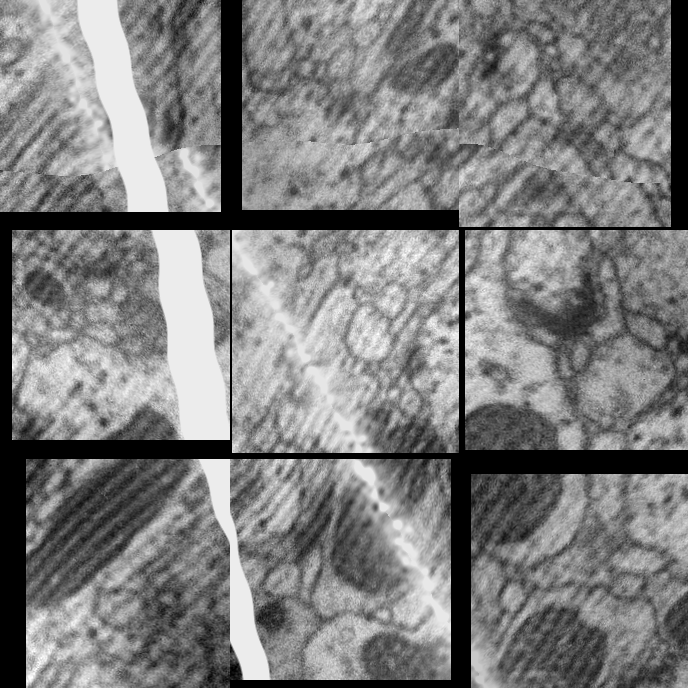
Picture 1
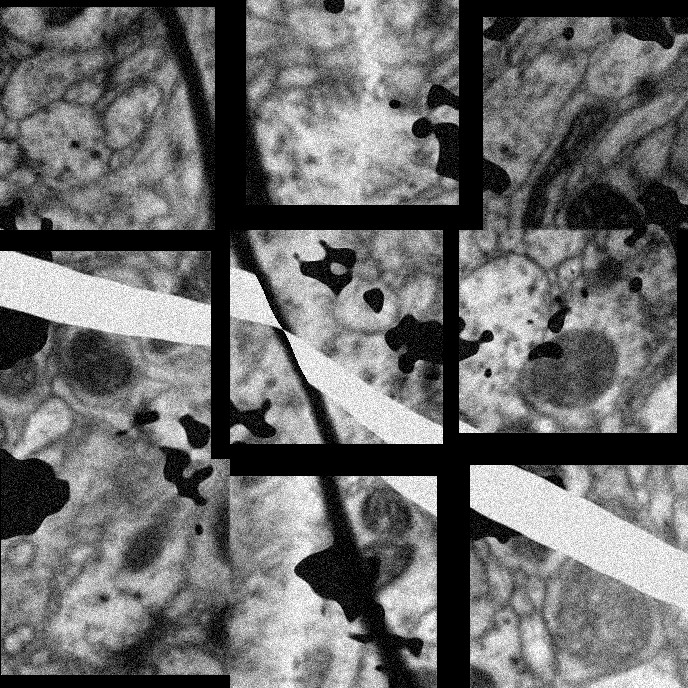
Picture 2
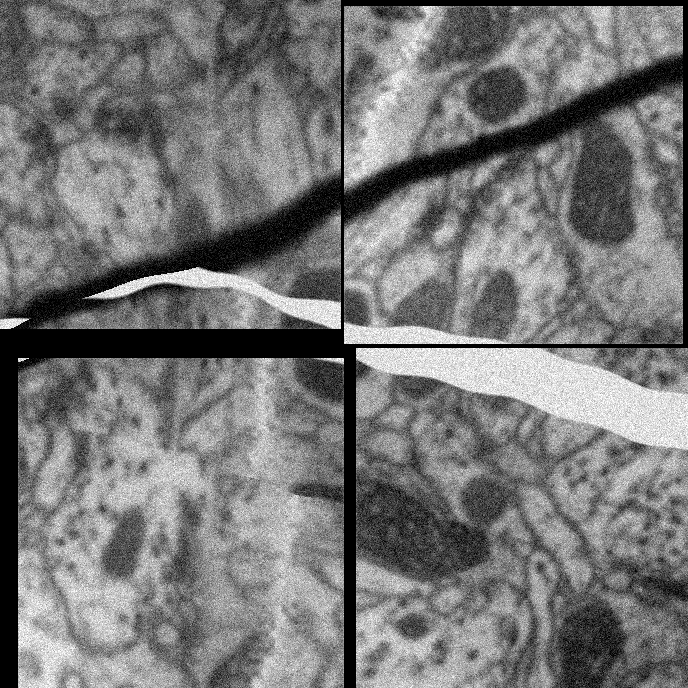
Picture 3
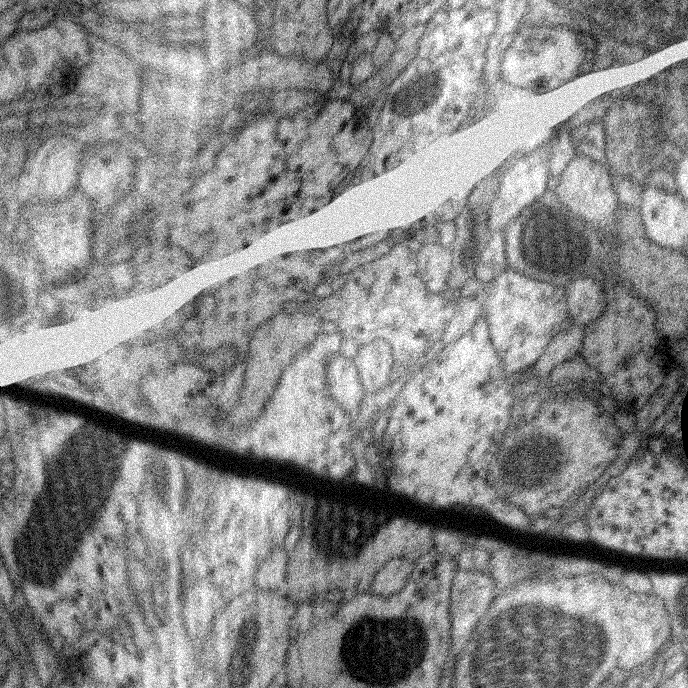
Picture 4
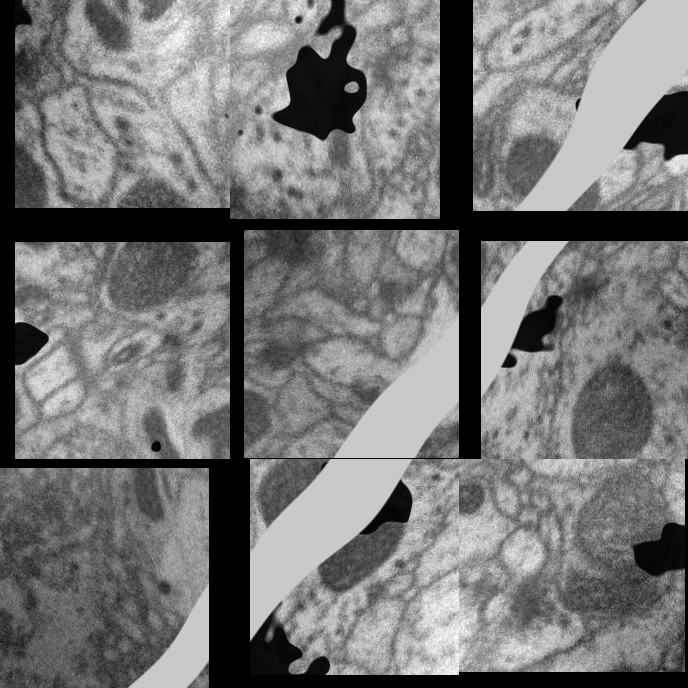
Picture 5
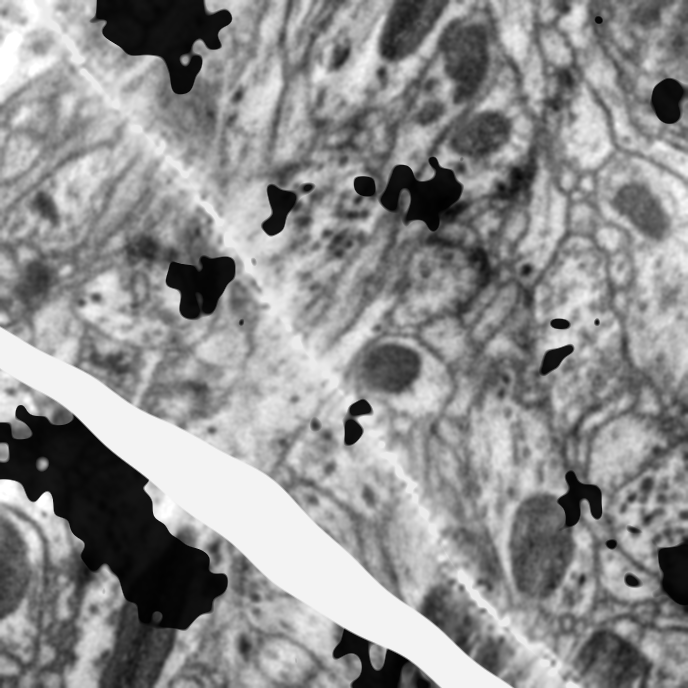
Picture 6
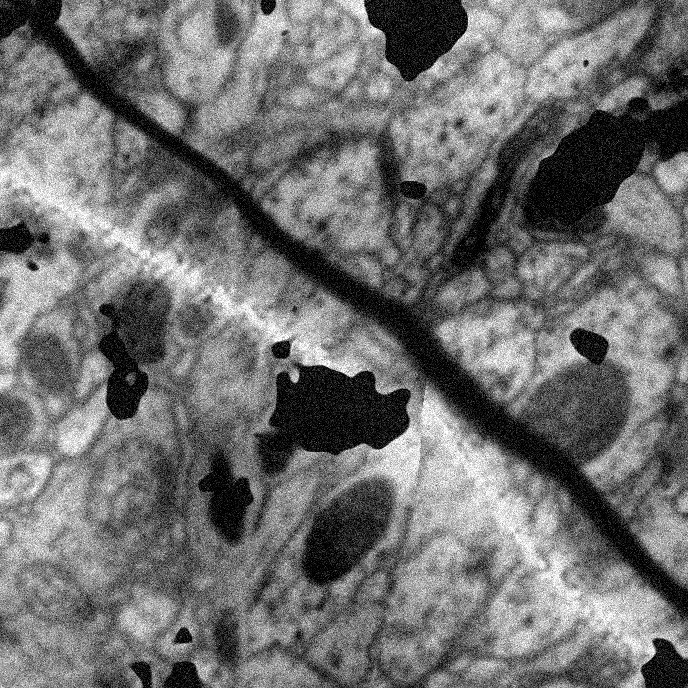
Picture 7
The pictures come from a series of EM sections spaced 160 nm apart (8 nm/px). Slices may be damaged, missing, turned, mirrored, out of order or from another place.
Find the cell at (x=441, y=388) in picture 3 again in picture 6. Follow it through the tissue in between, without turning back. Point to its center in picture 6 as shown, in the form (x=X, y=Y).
(x=446, y=334)

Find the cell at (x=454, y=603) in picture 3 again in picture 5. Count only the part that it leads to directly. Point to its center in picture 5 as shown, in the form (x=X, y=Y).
(x=524, y=550)

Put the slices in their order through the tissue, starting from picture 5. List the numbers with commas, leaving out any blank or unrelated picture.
5, 7, 2, 4, 1, 6, 3

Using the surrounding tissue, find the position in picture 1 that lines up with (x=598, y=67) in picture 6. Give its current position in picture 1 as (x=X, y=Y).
(x=526, y=24)

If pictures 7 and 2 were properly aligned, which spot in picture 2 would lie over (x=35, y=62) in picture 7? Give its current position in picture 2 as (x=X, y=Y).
(x=43, y=66)

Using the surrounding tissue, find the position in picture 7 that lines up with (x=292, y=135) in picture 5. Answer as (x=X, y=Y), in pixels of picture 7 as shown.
(x=338, y=187)

